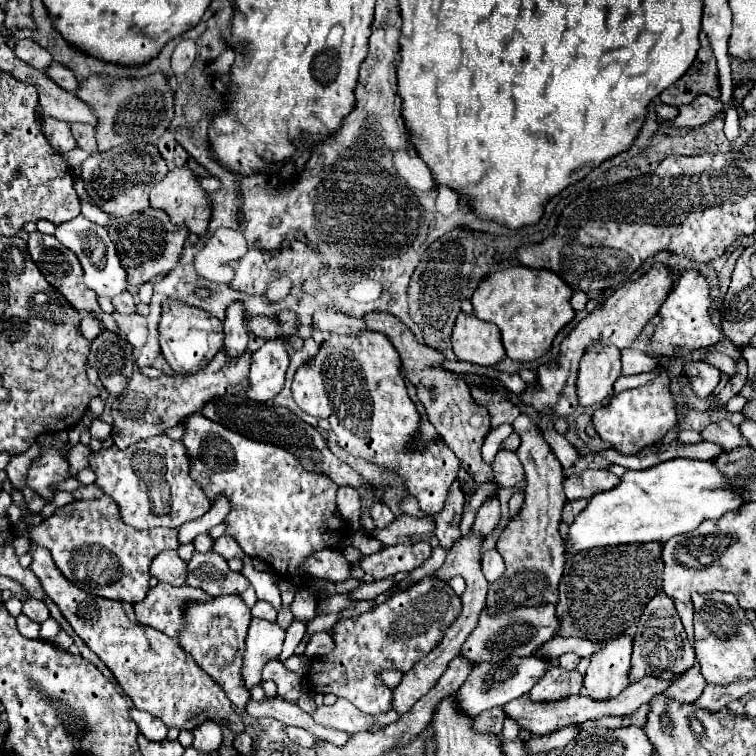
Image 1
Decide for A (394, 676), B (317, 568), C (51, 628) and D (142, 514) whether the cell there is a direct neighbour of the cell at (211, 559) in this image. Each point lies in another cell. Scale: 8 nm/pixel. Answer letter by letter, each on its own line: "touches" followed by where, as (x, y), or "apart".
A: apart
B: apart
C: apart
D: apart

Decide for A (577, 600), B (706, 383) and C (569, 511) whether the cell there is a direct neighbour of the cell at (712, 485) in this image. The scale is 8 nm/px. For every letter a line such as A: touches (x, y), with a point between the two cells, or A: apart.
A: touches (615, 545)
B: apart
C: touches (579, 514)

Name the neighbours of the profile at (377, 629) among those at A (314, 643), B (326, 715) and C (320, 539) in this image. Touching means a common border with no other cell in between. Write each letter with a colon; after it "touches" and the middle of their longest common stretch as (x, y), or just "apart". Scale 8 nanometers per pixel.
A: touches (329, 652)
B: touches (359, 708)
C: apart

